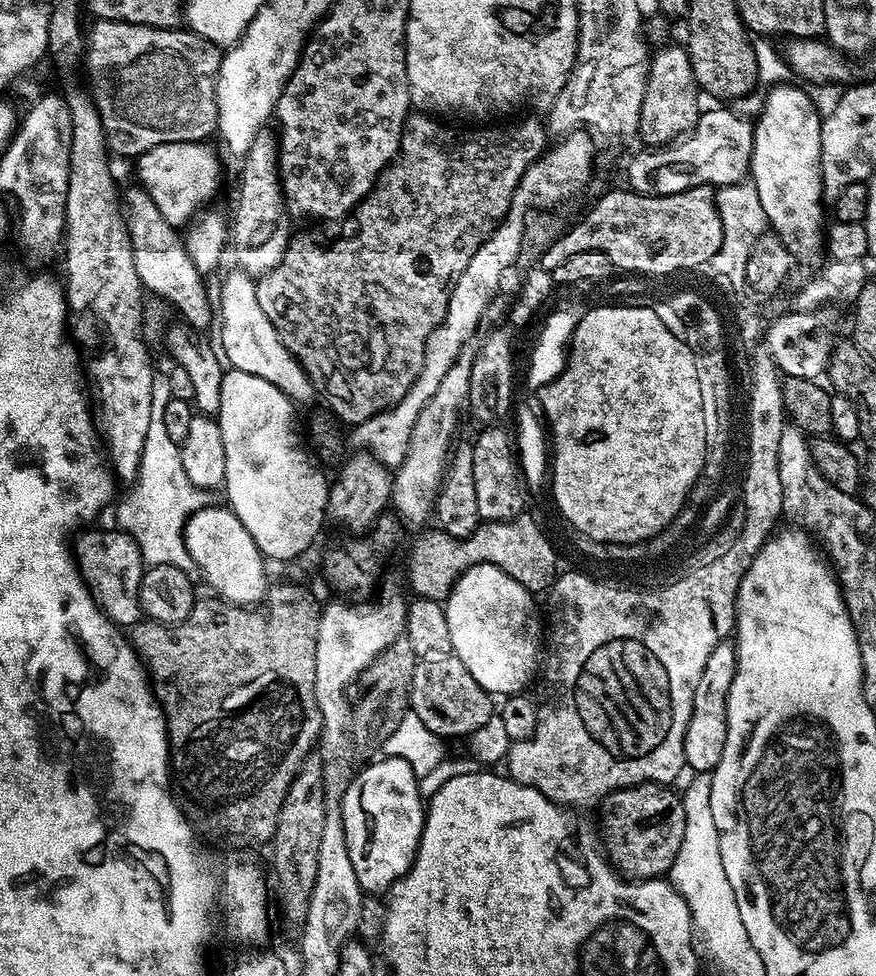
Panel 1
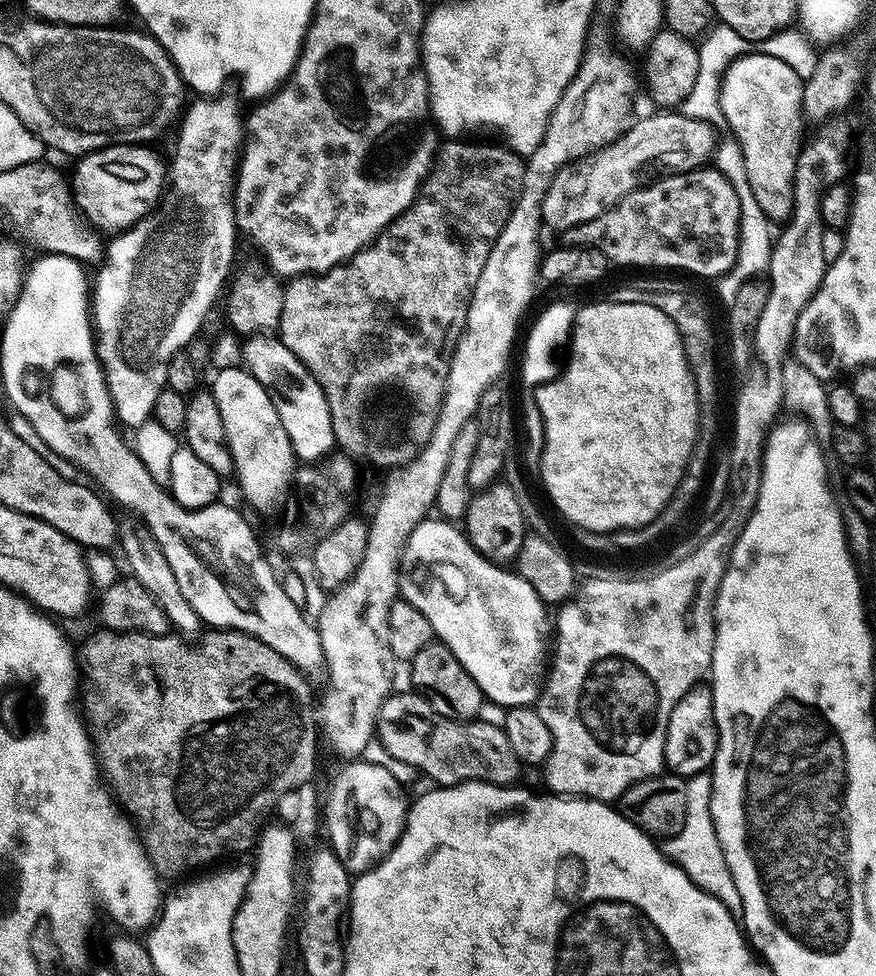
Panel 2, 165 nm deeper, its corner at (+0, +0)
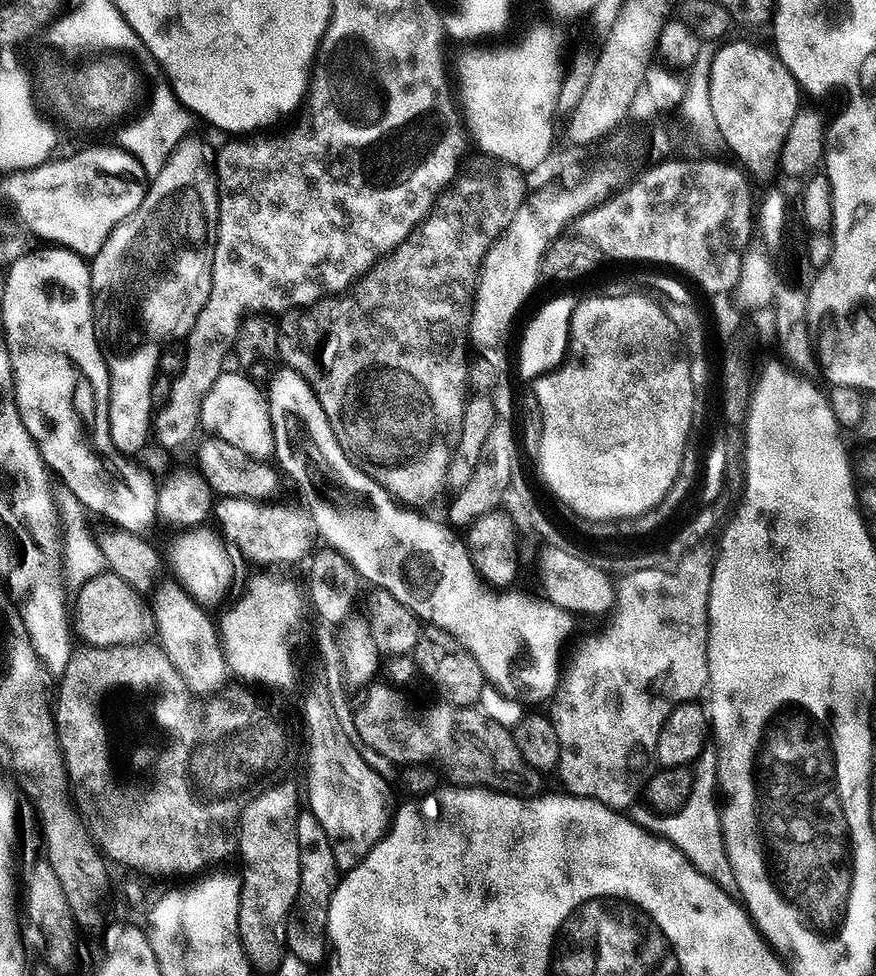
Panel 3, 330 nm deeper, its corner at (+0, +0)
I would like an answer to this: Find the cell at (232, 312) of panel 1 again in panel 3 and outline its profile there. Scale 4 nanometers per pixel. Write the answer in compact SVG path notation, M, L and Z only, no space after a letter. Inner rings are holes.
M288 365L273 369L267 379L266 399L274 434L274 458L277 467L294 480L303 476L334 476L347 463L345 452L338 445L326 412L322 410L313 388Z

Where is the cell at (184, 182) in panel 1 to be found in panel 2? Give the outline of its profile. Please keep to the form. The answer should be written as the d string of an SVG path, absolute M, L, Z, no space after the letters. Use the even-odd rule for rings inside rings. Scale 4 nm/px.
M112 144L75 161L76 174L72 176L75 202L84 218L96 228L119 234L143 220L161 203L166 192L166 164L148 148L151 147Z

